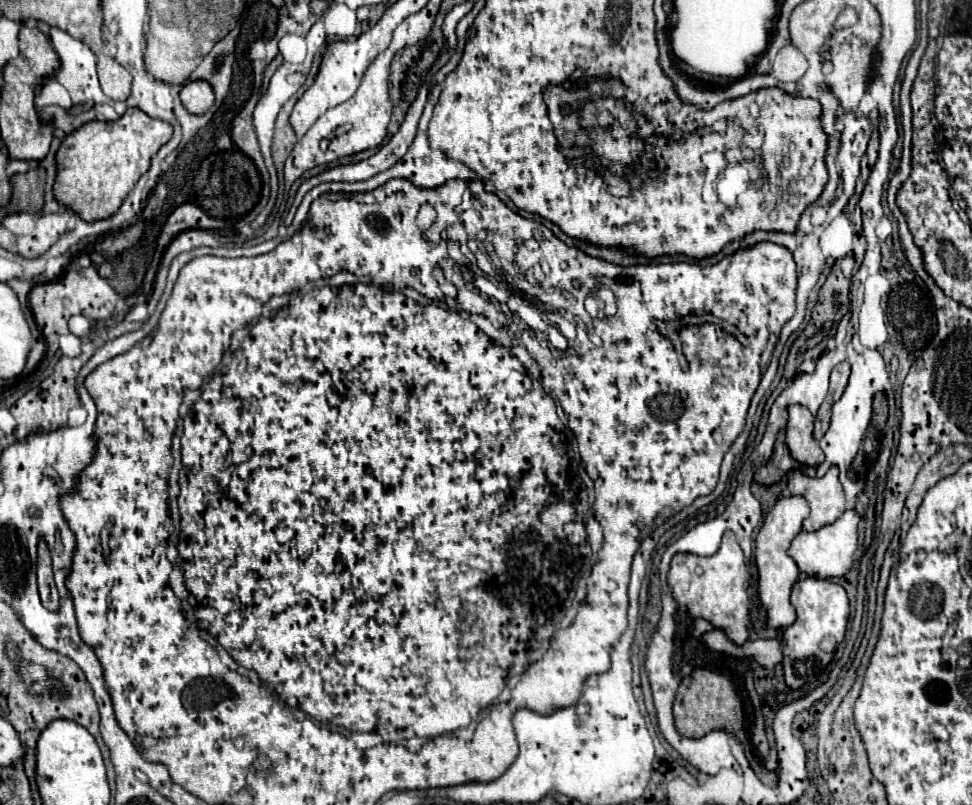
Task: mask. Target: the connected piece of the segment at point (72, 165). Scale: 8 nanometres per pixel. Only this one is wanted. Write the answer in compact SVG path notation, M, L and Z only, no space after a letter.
M129 108L115 122L87 122L61 142L57 150L55 198L71 208L81 220L95 222L115 214L133 190L137 180L149 170L151 156L169 142L173 126L159 118L149 118L139 108Z

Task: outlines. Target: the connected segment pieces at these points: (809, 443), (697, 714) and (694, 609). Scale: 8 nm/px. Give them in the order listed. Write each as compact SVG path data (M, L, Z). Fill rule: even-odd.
M791 406L787 420L787 446L791 456L807 466L819 466L825 456L813 438L813 414L805 406Z
M705 668L695 670L681 682L673 704L673 716L677 730L687 738L701 738L715 728L727 730L731 734L737 734L743 728L743 708L739 708L739 698L731 680Z
M731 530L723 534L721 548L713 556L695 556L695 554L675 554L669 570L669 590L671 596L689 610L693 618L701 616L709 620L715 628L727 632L735 644L743 644L749 638L749 572L745 566L743 550Z

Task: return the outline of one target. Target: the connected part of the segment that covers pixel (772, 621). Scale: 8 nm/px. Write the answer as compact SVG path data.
M783 496L777 500L773 510L765 516L765 522L755 540L755 562L759 570L759 600L767 612L767 626L781 630L795 622L795 608L789 602L789 592L799 578L799 568L795 560L787 554L791 540L801 532L803 520L809 516L807 500L803 496Z

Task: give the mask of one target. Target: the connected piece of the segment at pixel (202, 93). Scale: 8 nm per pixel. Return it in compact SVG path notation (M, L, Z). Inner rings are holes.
M195 80L195 82L189 82L181 88L183 94L183 106L191 112L191 114L205 114L213 102L215 102L215 92L213 92L213 86L207 82L207 80Z

